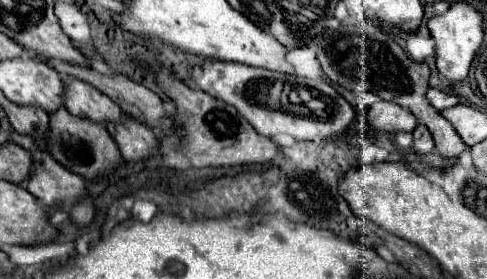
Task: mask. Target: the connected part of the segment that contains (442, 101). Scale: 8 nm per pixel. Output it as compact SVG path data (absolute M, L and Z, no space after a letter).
M429 89L427 91L427 99L437 111L449 109L449 107L459 103L459 97L455 93L447 93L447 91L439 91L439 89Z

